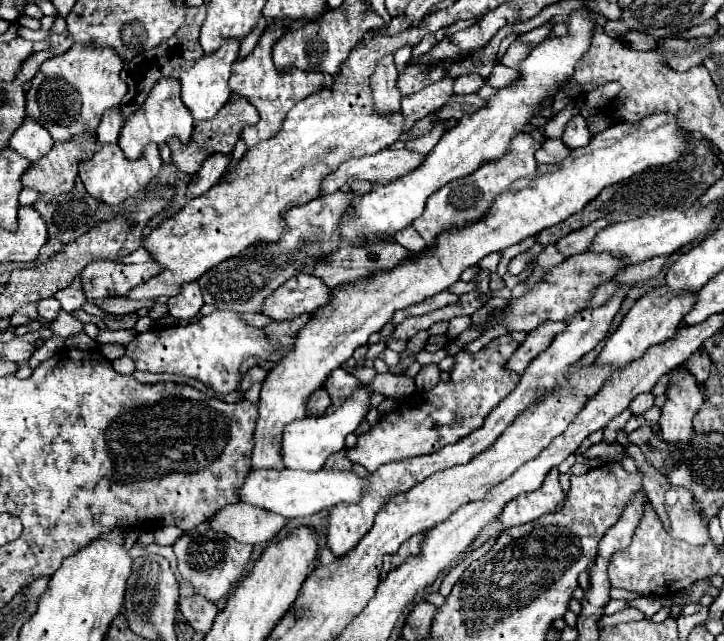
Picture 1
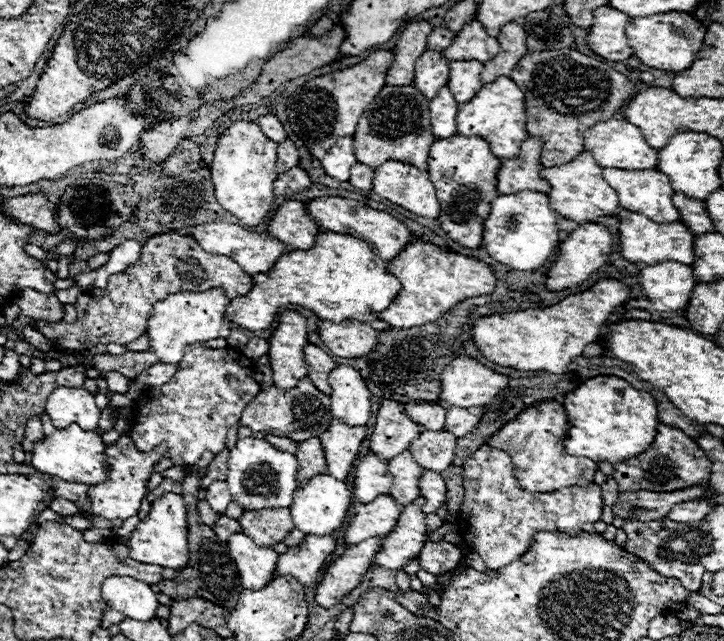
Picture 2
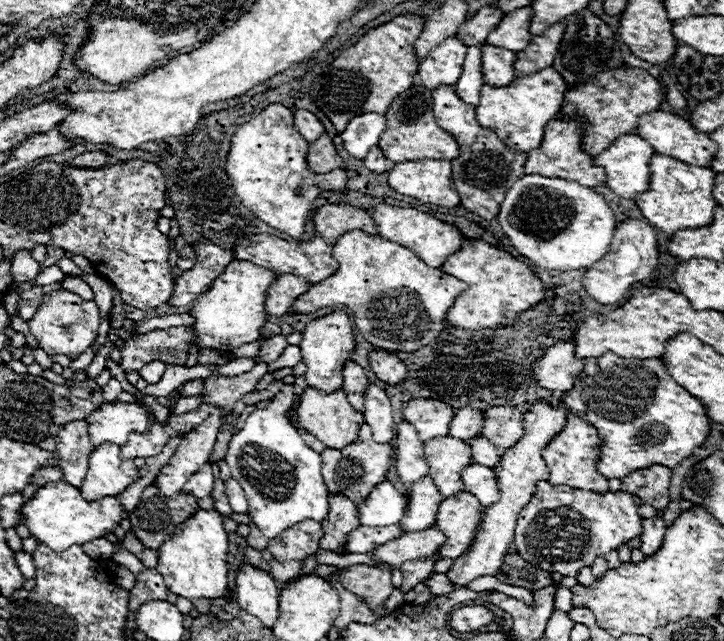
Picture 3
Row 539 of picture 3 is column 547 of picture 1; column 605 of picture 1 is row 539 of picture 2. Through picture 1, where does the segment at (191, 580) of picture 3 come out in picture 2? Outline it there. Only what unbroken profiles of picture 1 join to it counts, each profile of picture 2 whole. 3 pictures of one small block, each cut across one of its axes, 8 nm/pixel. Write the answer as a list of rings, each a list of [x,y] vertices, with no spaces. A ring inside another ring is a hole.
[[[164,494],[160,496],[148,518],[142,520],[138,524],[138,528],[132,532],[130,536],[130,556],[138,562],[150,562],[150,564],[158,564],[162,568],[184,568],[188,564],[188,524],[186,524],[186,504],[182,500],[180,494]]]

